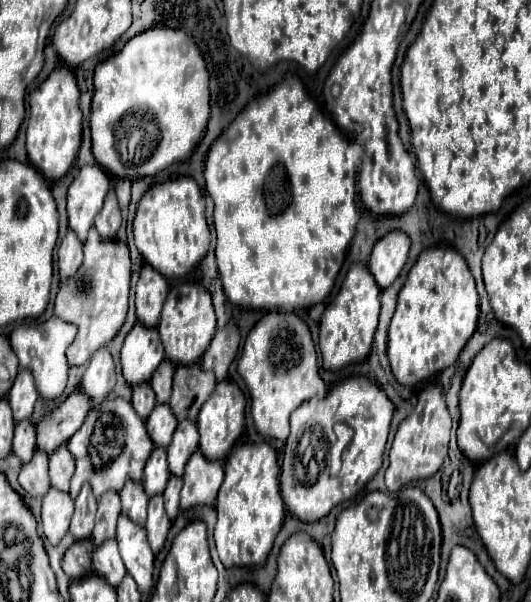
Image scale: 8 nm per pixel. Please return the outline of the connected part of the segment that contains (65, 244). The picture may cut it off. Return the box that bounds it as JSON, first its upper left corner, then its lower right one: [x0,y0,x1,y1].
[57,231,83,283]

